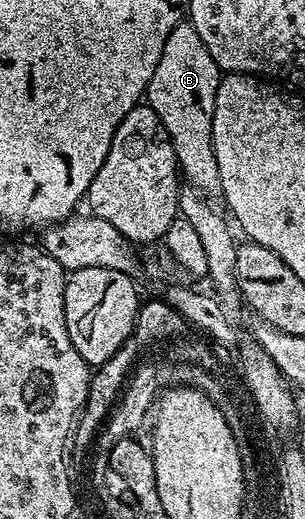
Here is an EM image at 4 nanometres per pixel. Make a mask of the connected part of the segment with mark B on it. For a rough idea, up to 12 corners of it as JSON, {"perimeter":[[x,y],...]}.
{"perimeter":[[191,22],[170,30],[146,104],[199,192],[220,192],[222,69]]}

